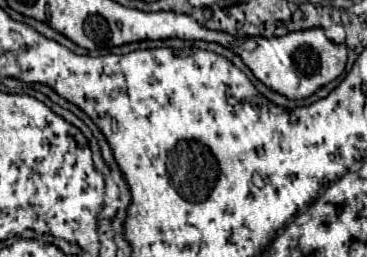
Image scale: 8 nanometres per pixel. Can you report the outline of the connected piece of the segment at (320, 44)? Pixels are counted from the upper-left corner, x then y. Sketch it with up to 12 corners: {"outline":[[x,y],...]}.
{"outline":[[323,29],[253,37],[235,53],[269,89],[305,99],[337,79],[345,45]]}

